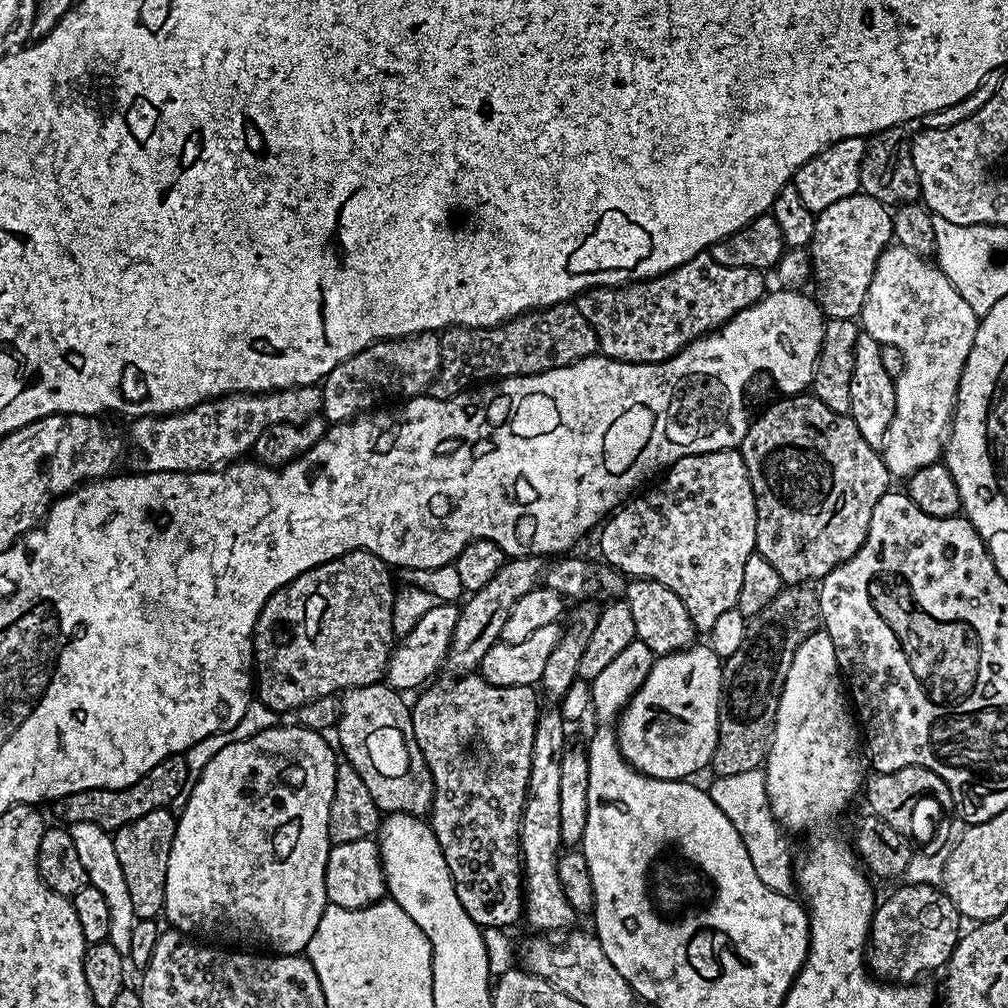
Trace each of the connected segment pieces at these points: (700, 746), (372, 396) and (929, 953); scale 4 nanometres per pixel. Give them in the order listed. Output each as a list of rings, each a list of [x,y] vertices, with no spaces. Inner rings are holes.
[[[700,642],[691,648],[684,648],[681,652],[671,652],[665,656],[653,659],[652,669],[642,682],[642,686],[632,695],[632,701],[625,706],[624,711],[618,717],[618,723],[615,725],[616,741],[620,747],[620,753],[624,755],[624,760],[632,768],[637,768],[642,774],[650,778],[659,780],[688,780],[695,772],[700,772],[703,768],[707,769],[712,762],[712,755],[716,752],[718,738],[720,737],[720,693],[724,691],[724,669],[722,667],[722,658],[714,654],[714,650],[708,647],[707,643]]]
[[[415,332],[412,336],[400,336],[397,340],[378,340],[357,356],[346,358],[322,381],[322,415],[329,425],[347,424],[357,416],[383,405],[385,402],[403,402],[423,396],[431,389],[442,362],[442,342],[434,332]]]
[[[901,884],[901,888],[894,889],[881,904],[879,901],[875,905],[866,967],[881,982],[911,984],[924,978],[927,972],[947,965],[961,931],[962,917],[954,902],[950,902],[948,895],[939,887]]]

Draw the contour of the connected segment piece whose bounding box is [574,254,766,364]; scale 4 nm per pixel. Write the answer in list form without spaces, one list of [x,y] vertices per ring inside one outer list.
[[[711,254],[690,258],[682,266],[649,280],[633,280],[630,284],[588,288],[574,303],[582,310],[582,318],[594,326],[594,334],[600,343],[599,351],[612,360],[634,362],[635,364],[657,364],[678,354],[692,340],[715,332],[734,314],[757,304],[766,294],[765,273],[758,268],[746,266],[722,266],[714,262]]]

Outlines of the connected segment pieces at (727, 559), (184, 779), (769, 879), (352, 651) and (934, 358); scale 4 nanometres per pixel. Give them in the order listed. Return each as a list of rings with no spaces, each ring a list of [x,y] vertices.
[[[736,450],[683,456],[675,460],[663,476],[664,481],[657,488],[641,496],[633,495],[603,521],[599,529],[600,552],[604,555],[601,557],[607,565],[615,565],[616,560],[620,560],[618,568],[625,577],[662,582],[666,590],[674,590],[682,606],[686,606],[686,614],[690,614],[697,633],[707,634],[721,614],[736,607],[746,558],[756,552],[754,490],[746,462]]]
[[[183,755],[168,756],[162,762],[158,762],[154,770],[138,778],[138,782],[128,788],[91,788],[85,792],[75,792],[60,797],[55,801],[54,808],[57,818],[60,819],[57,821],[65,825],[93,823],[94,826],[115,830],[134,822],[134,818],[142,818],[142,814],[150,814],[150,810],[172,806],[176,799],[179,801],[185,795],[189,784],[187,759]]]
[[[760,768],[746,770],[742,774],[730,774],[729,776],[716,776],[712,785],[707,785],[708,797],[730,818],[734,830],[742,838],[746,846],[746,854],[750,854],[750,862],[754,862],[754,871],[758,878],[770,890],[775,892],[791,893],[794,888],[794,872],[788,869],[788,863],[792,860],[792,852],[788,849],[788,840],[784,837],[785,829],[781,821],[777,820],[768,804],[768,791],[764,774]]]
[[[347,552],[344,556],[339,556],[337,560],[331,560],[325,564],[320,564],[308,572],[302,573],[294,582],[290,582],[286,587],[278,589],[269,598],[262,614],[256,623],[256,632],[252,635],[252,650],[254,653],[254,692],[258,697],[259,703],[270,706],[277,714],[295,713],[296,709],[301,708],[306,702],[314,702],[314,698],[331,696],[343,693],[346,688],[357,688],[367,684],[375,684],[385,675],[388,667],[388,657],[392,655],[394,647],[394,633],[392,627],[392,607],[394,606],[397,585],[392,585],[393,569],[382,558],[378,558],[373,552]]]
[[[897,243],[878,258],[858,320],[879,344],[898,346],[904,359],[904,369],[895,377],[894,418],[886,430],[882,455],[889,477],[907,478],[941,459],[962,370],[980,321],[939,266]]]

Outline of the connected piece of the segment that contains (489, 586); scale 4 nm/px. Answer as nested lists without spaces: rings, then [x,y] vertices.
[[[513,556],[505,559],[502,570],[482,586],[482,590],[471,593],[460,604],[458,626],[454,626],[454,638],[448,648],[446,661],[447,671],[452,674],[472,674],[477,671],[490,646],[501,643],[502,626],[506,626],[506,618],[510,618],[510,610],[522,594],[530,594],[545,574],[546,560],[543,556]]]

